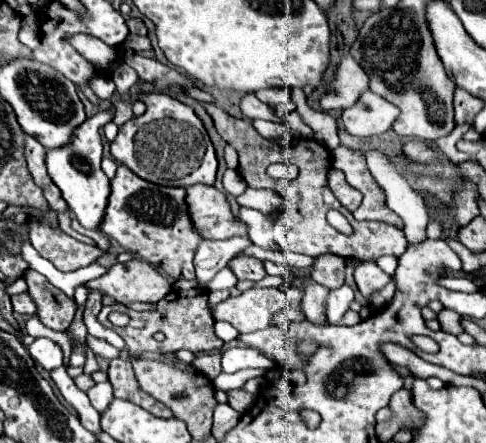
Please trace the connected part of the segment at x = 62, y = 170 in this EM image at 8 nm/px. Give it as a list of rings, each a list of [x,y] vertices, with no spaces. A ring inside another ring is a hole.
[[[113,106],[105,112],[97,112],[93,118],[85,120],[81,124],[81,128],[77,128],[77,132],[73,136],[73,144],[69,144],[67,148],[47,150],[47,158],[45,158],[51,180],[59,186],[65,202],[69,204],[71,212],[77,216],[81,226],[85,226],[89,230],[99,230],[99,226],[103,224],[103,218],[105,218],[107,204],[109,204],[111,180],[101,170],[101,150],[103,150],[103,146],[101,146],[99,128],[105,126],[107,122],[111,122],[113,116],[115,116]]]

